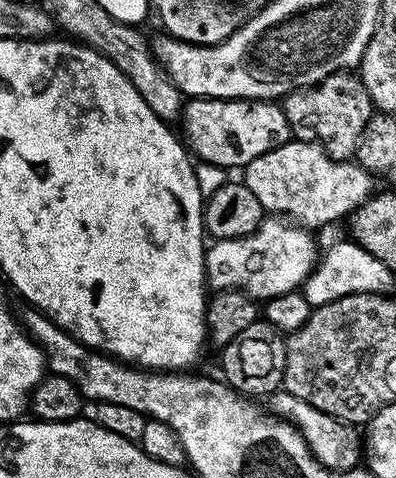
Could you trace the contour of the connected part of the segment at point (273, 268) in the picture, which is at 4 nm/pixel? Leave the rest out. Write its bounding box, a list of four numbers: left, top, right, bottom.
[204,217,318,301]

